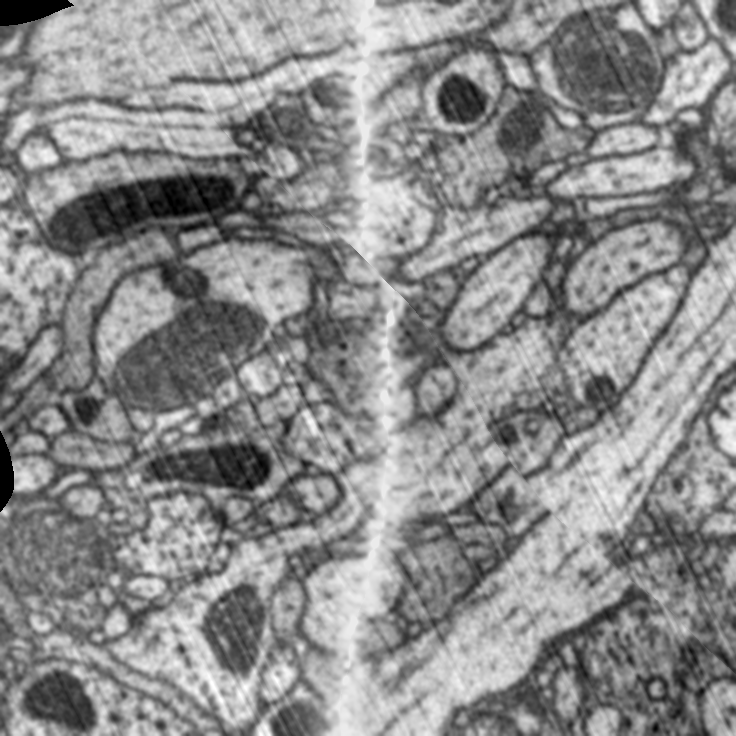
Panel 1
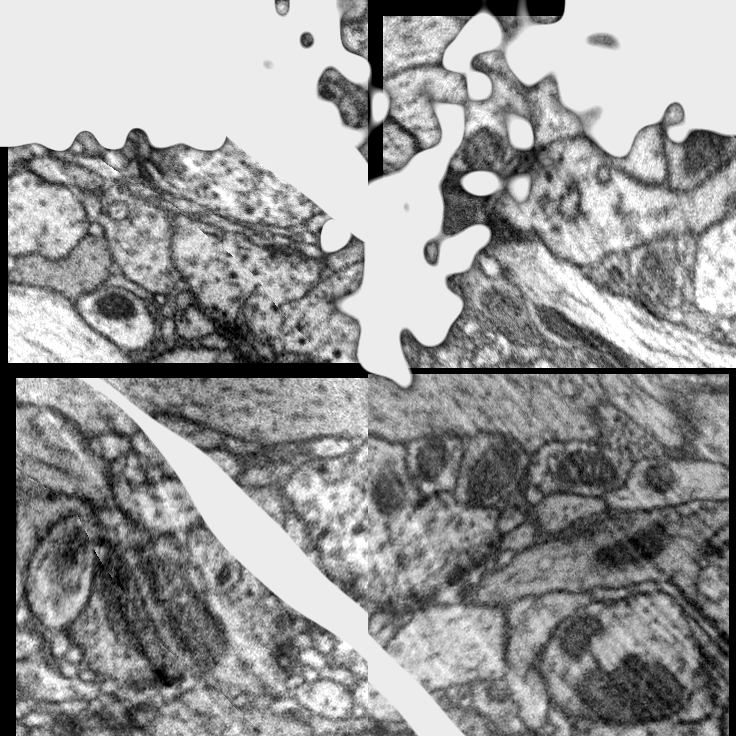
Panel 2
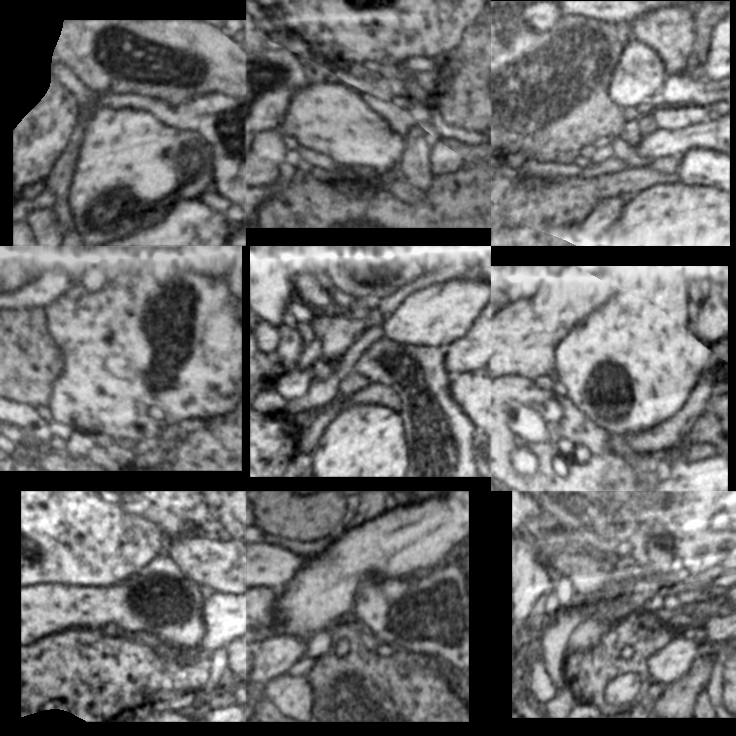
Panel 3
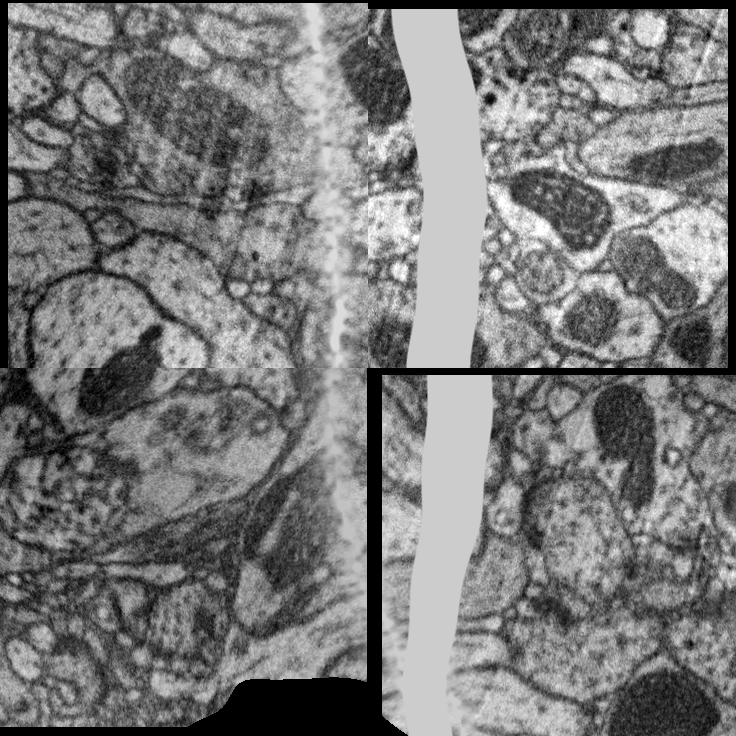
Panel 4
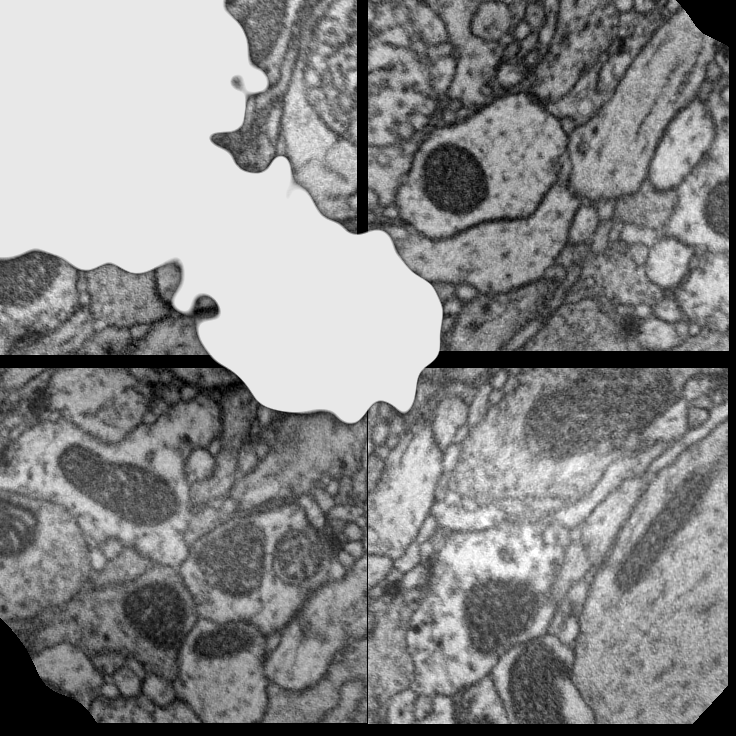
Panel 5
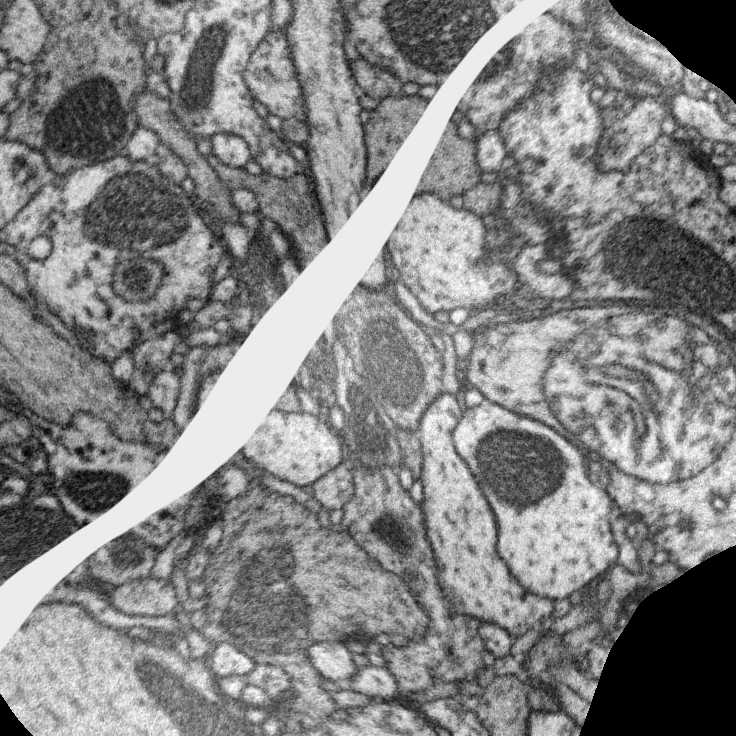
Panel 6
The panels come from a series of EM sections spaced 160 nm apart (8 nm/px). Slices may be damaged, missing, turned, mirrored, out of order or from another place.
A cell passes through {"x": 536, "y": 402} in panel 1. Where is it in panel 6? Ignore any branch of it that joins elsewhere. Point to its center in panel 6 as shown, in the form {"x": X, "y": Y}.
{"x": 461, "y": 525}

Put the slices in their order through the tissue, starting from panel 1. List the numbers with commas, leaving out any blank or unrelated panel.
1, 2, 3, 4, 5, 6

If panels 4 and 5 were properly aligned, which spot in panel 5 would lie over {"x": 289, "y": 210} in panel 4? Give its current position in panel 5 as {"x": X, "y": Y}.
{"x": 459, "y": 415}

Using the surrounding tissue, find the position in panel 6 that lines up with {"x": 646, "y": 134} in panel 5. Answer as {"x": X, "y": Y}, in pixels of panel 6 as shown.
{"x": 550, "y": 692}

